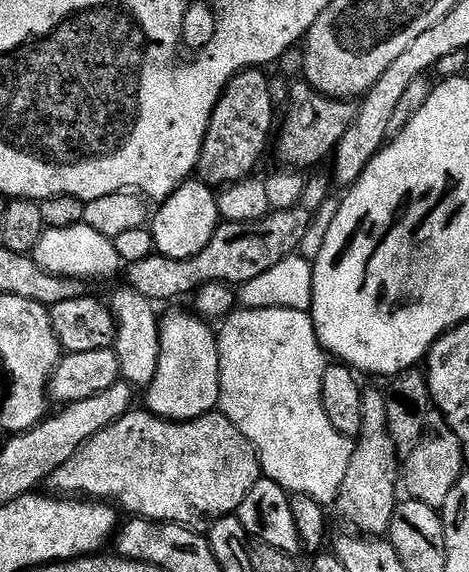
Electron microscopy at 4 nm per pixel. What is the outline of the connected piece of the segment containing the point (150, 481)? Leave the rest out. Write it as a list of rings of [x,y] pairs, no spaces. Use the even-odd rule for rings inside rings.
[[[130,409],[119,421],[88,438],[75,456],[49,477],[48,485],[53,485],[57,489],[54,491],[65,496],[108,500],[122,511],[125,509],[126,515],[149,518],[152,522],[178,522],[181,526],[197,528],[200,522],[212,524],[218,518],[236,515],[244,498],[263,474],[257,451],[241,435],[239,428],[220,412],[203,414],[190,422],[170,422],[168,418],[150,414],[148,409],[137,409]]]

